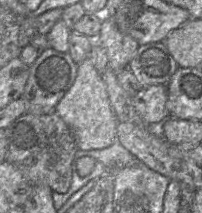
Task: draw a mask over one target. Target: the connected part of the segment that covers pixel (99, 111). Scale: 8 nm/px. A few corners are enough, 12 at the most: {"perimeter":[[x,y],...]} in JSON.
{"perimeter":[[90,57],[55,111],[78,149],[117,140],[118,120]]}

